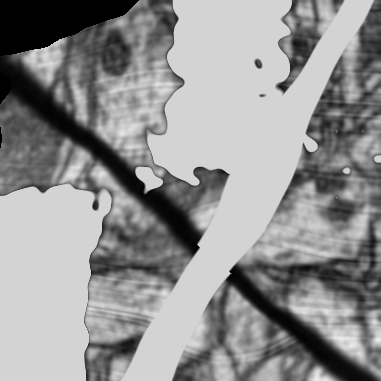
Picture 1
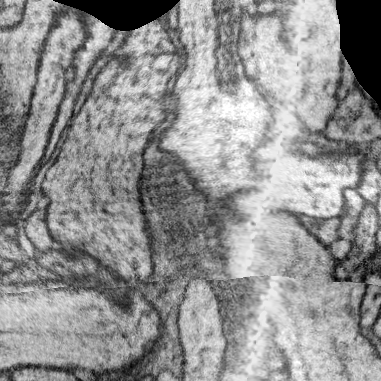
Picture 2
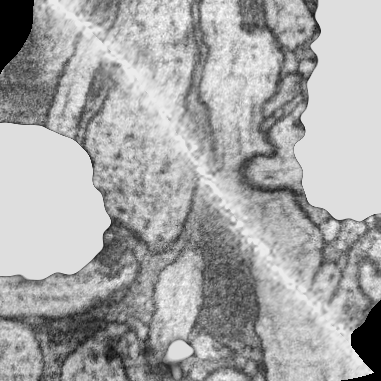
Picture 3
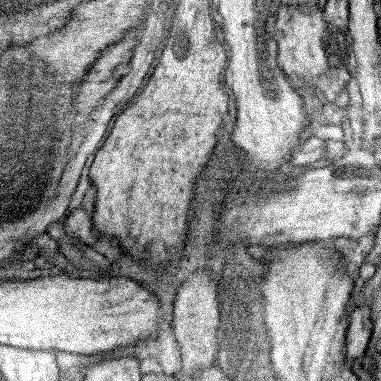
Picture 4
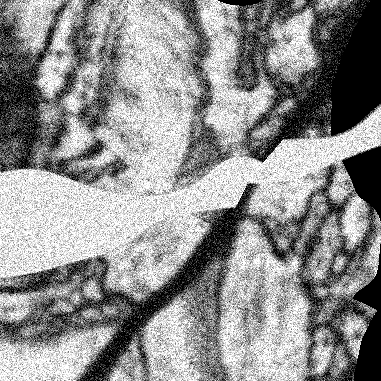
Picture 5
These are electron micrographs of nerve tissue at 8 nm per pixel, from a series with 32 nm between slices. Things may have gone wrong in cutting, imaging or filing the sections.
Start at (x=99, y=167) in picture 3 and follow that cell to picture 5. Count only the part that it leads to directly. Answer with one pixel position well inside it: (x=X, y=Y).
(x=164, y=236)

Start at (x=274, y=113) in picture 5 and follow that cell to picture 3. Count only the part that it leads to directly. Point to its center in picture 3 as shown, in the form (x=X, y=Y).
(x=291, y=63)

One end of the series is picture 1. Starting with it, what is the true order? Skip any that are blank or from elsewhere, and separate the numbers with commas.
1, 4, 5, 2, 3

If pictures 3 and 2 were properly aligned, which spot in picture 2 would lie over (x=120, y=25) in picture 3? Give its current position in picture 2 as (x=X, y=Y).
(x=96, y=98)

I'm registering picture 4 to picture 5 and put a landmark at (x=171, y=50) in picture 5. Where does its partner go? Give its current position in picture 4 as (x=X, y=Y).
(x=204, y=82)

